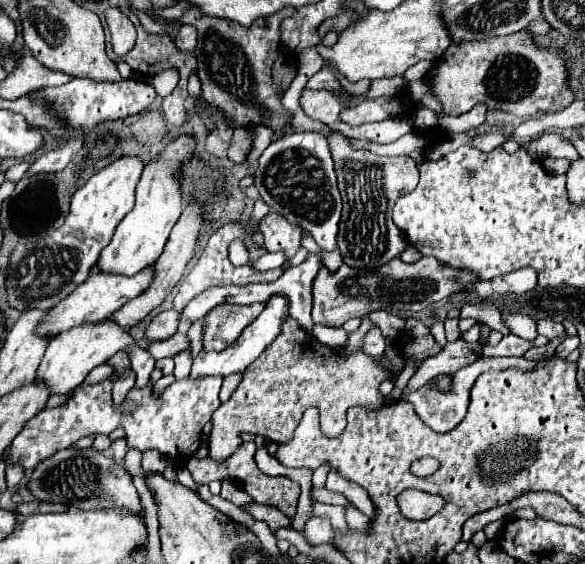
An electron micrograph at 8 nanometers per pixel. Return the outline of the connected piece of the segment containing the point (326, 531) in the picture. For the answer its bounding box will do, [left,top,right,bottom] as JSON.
[301,519,334,545]

